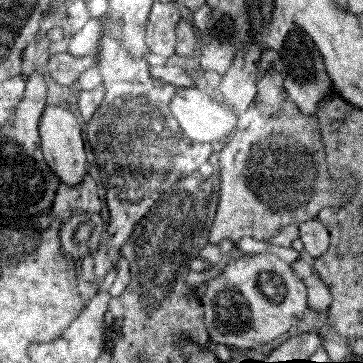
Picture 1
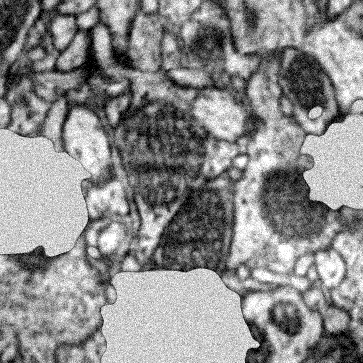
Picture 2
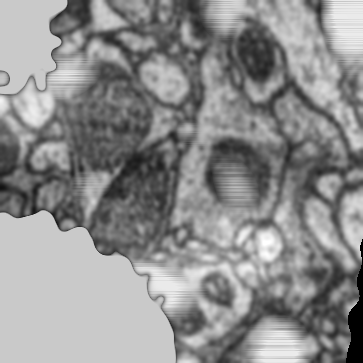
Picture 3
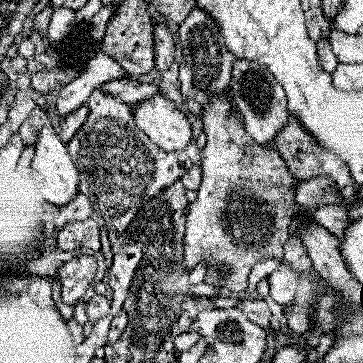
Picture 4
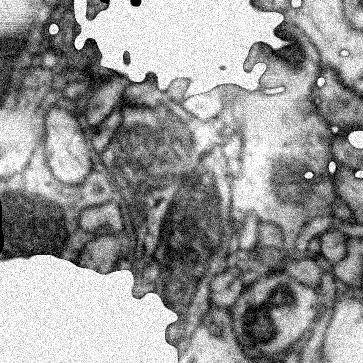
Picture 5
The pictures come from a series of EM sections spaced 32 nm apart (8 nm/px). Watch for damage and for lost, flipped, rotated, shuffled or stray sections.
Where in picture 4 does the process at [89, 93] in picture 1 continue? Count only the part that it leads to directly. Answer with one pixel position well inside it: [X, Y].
[70, 124]

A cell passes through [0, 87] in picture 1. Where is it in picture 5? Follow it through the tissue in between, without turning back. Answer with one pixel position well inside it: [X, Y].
[15, 158]

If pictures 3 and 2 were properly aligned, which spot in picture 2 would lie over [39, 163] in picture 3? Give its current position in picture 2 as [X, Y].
[96, 206]

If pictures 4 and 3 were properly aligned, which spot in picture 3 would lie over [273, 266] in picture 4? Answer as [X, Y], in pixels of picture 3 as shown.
[261, 224]

